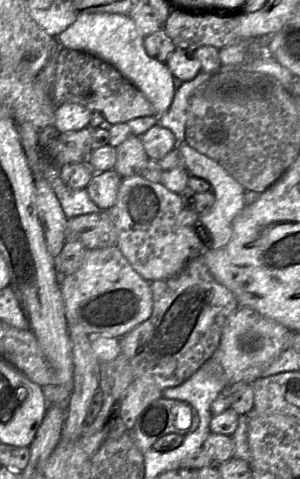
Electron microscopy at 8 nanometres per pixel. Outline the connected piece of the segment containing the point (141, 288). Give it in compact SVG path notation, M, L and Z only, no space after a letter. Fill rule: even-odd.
M118 246L87 249L79 269L59 276L59 283L69 326L79 326L91 337L121 338L152 313L150 282L132 268Z

